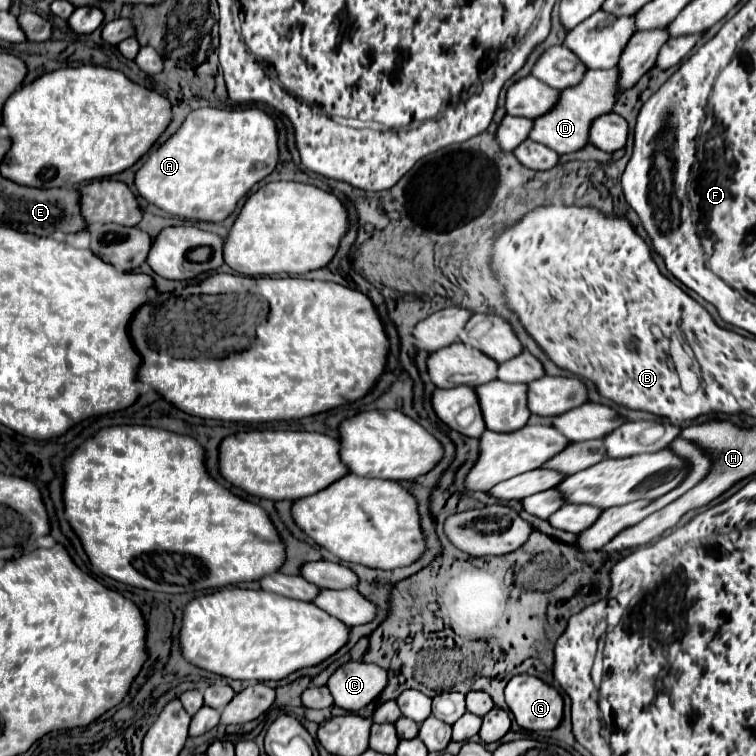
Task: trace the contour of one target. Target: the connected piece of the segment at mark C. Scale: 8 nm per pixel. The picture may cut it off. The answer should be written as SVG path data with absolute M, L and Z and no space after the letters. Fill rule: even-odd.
M349 661L337 667L327 687L337 707L345 711L359 711L373 701L387 685L387 671L363 661Z

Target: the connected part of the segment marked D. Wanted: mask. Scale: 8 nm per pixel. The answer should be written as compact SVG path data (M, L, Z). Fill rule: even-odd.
M617 69L607 71L587 71L583 75L583 81L571 89L561 91L563 97L559 97L559 105L551 109L551 113L545 113L539 119L533 119L533 127L529 133L529 139L547 145L549 149L561 153L571 153L587 145L587 129L591 121L603 113L609 113L615 99L617 99Z

